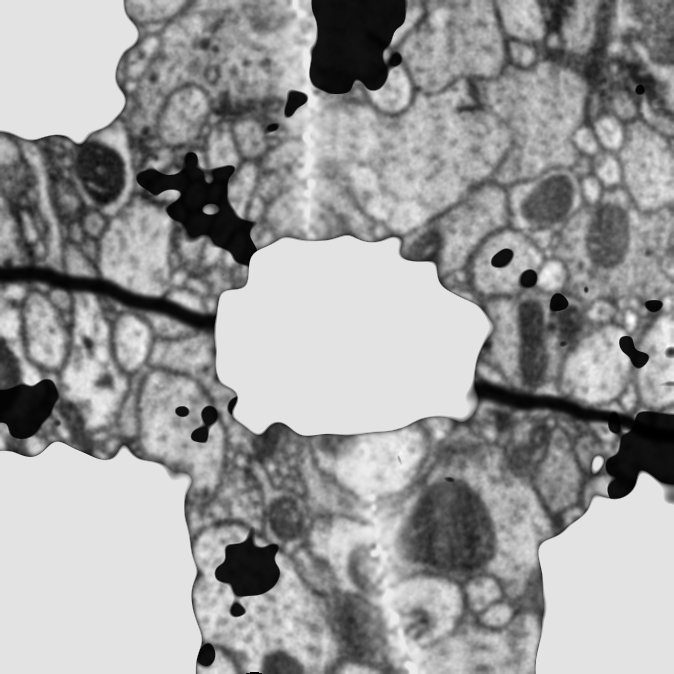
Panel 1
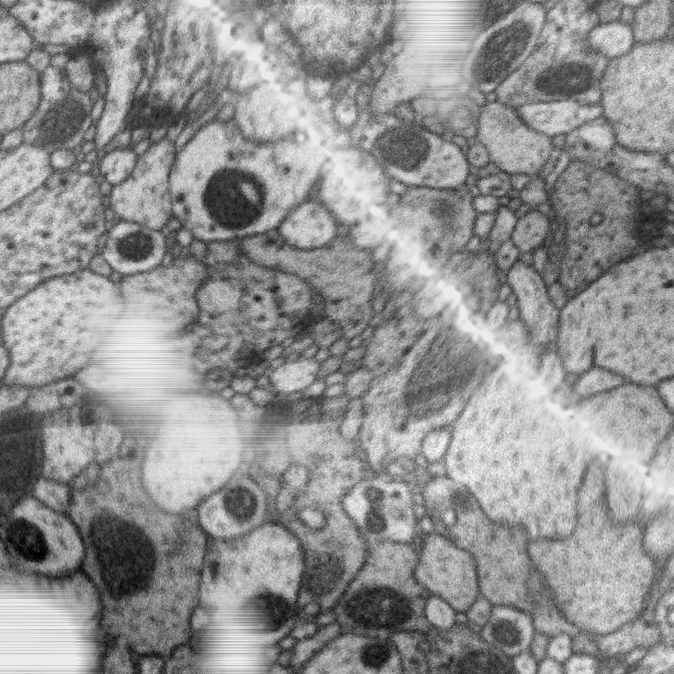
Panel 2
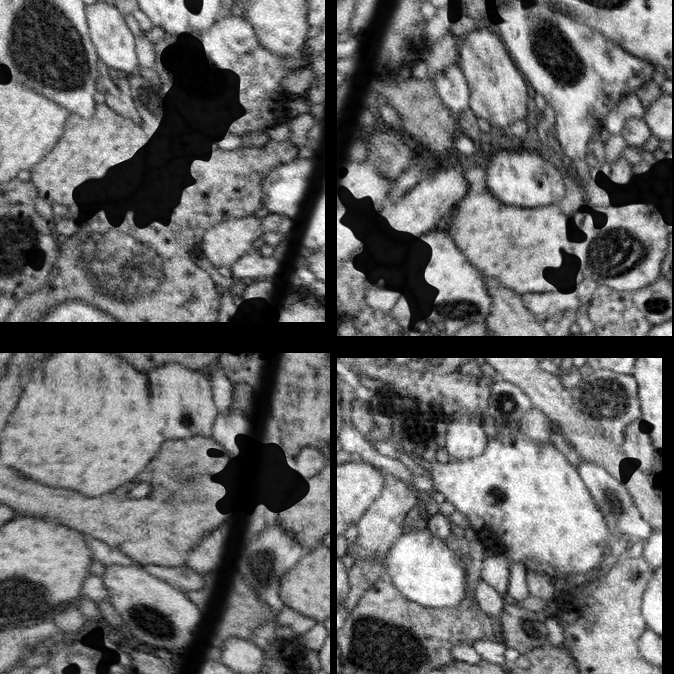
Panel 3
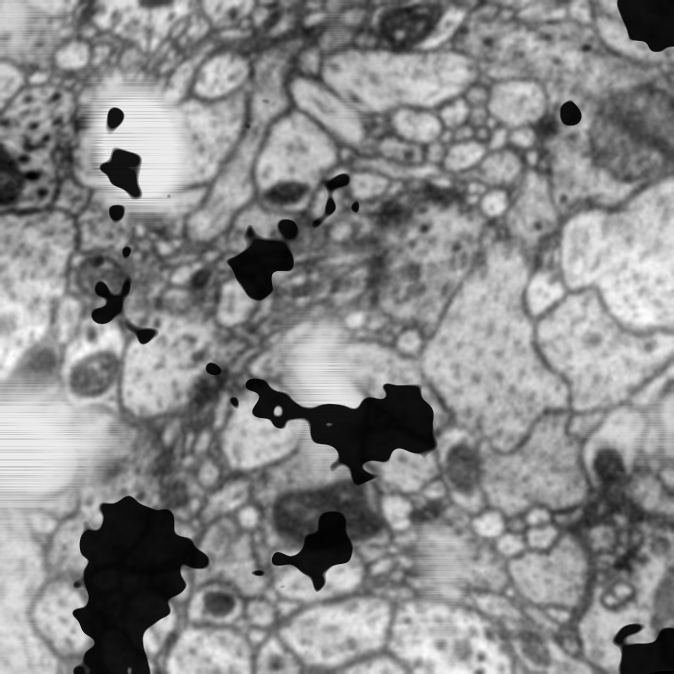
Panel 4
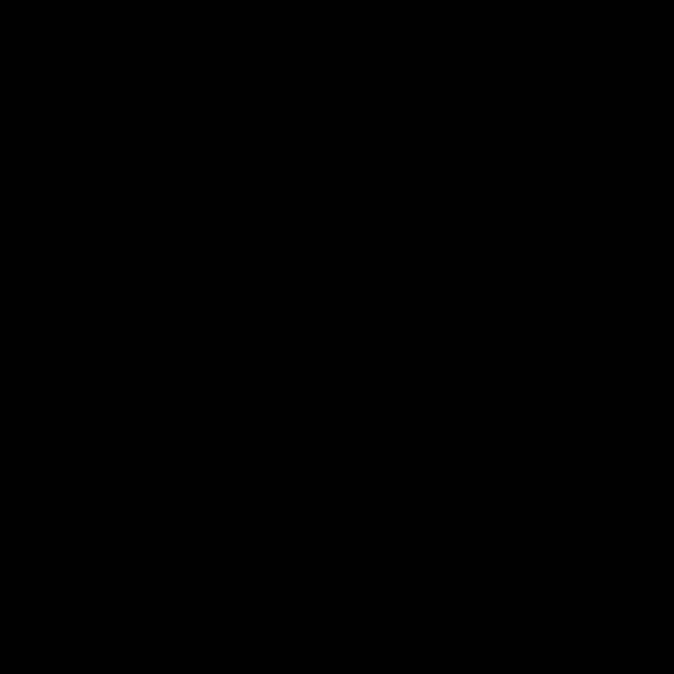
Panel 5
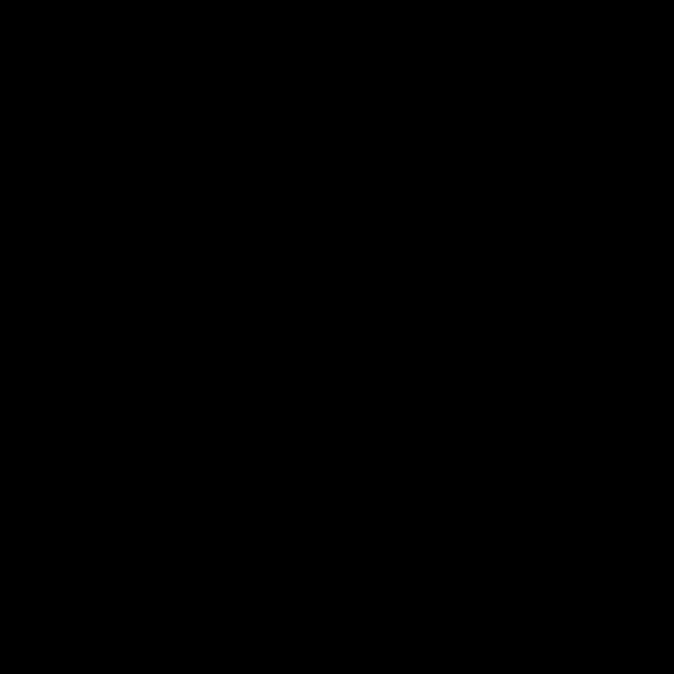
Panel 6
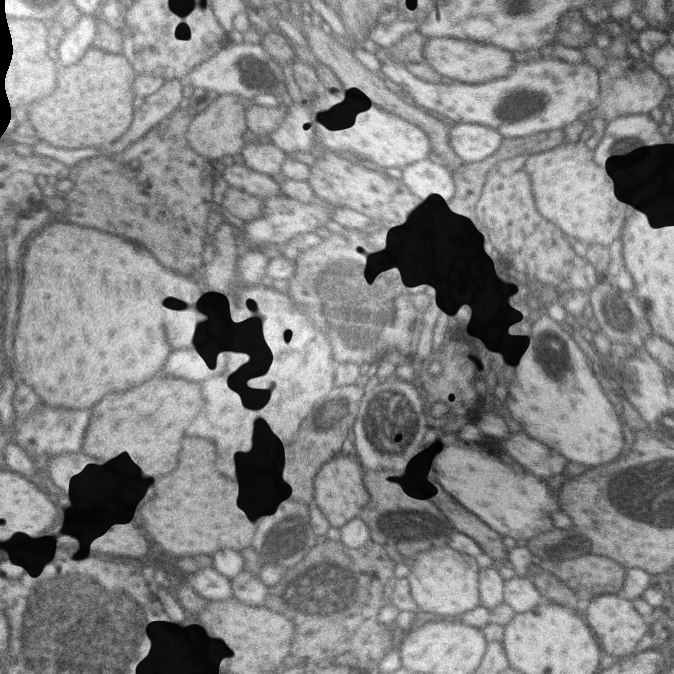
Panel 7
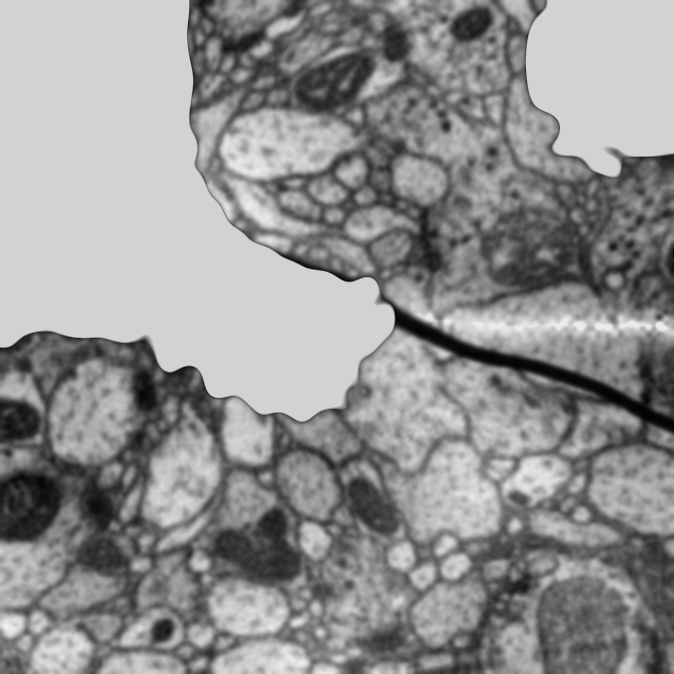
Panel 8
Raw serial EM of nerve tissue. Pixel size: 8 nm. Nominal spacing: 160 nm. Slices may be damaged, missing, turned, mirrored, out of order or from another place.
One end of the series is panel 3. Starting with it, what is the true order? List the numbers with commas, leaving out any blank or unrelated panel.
3, 4, 8, 1, 7, 2

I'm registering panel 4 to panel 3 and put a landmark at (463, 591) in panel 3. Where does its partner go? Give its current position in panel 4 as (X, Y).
(232, 449)

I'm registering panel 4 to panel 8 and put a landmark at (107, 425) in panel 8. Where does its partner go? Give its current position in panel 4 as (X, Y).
(179, 367)

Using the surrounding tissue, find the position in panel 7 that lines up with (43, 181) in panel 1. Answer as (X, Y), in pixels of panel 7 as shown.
(279, 17)

